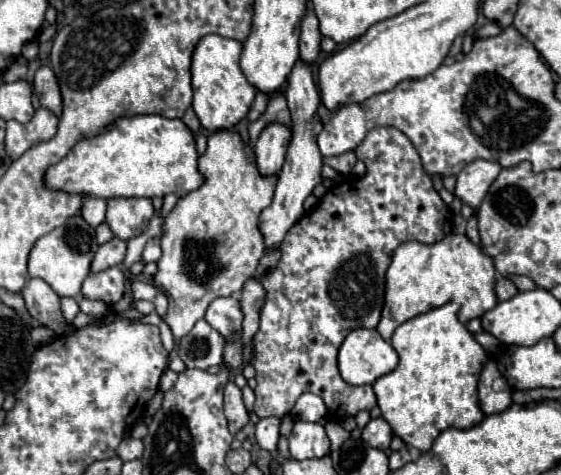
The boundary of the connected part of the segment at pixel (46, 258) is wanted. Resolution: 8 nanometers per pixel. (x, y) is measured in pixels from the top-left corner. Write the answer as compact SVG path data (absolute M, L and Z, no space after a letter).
M71 216L63 226L53 228L41 236L29 254L29 276L45 280L59 296L79 296L81 284L89 276L89 266L99 244L95 240L95 228L91 228L81 216Z

